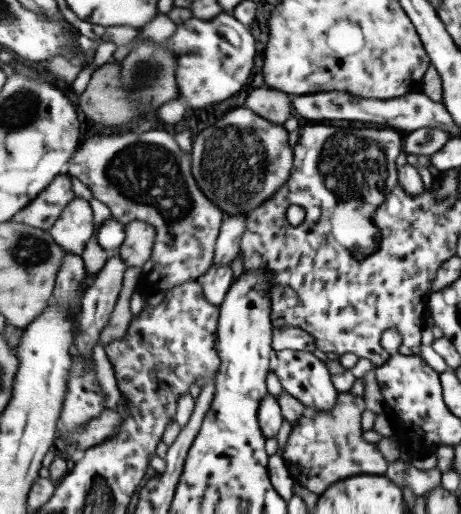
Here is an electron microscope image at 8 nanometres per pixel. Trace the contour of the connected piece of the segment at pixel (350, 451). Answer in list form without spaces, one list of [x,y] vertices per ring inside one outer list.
[[[350,391],[339,393],[336,404],[329,411],[306,407],[300,420],[292,426],[286,444],[279,450],[296,483],[320,496],[342,479],[363,474],[385,474],[391,462],[378,443],[368,443],[362,436],[364,412],[366,400]]]

